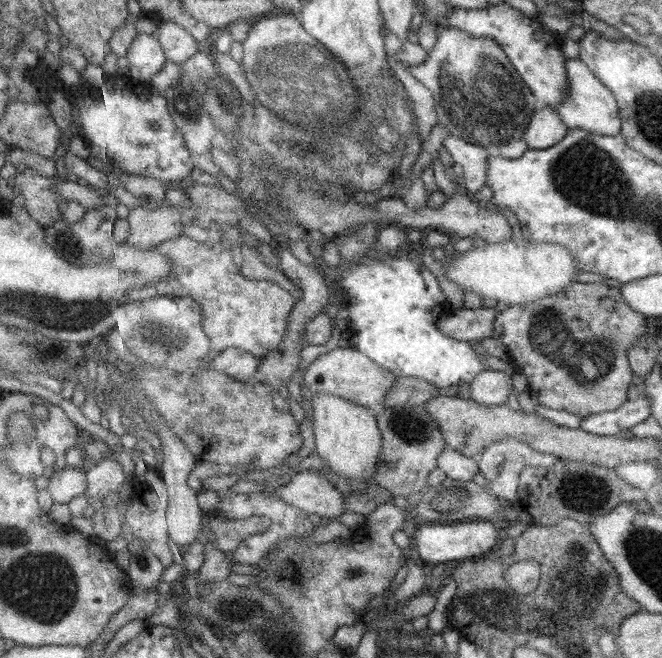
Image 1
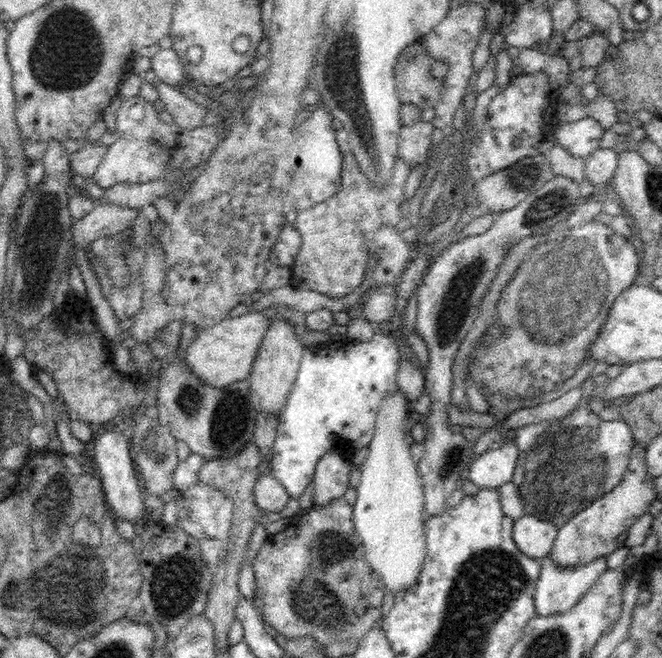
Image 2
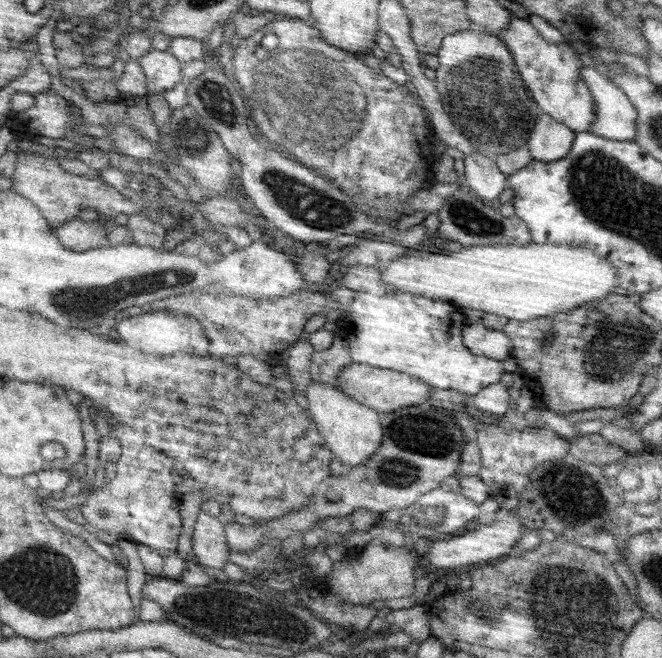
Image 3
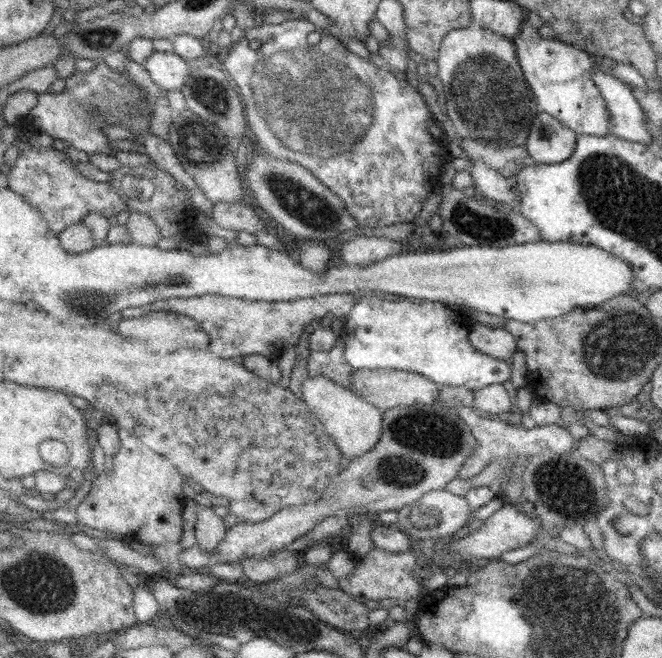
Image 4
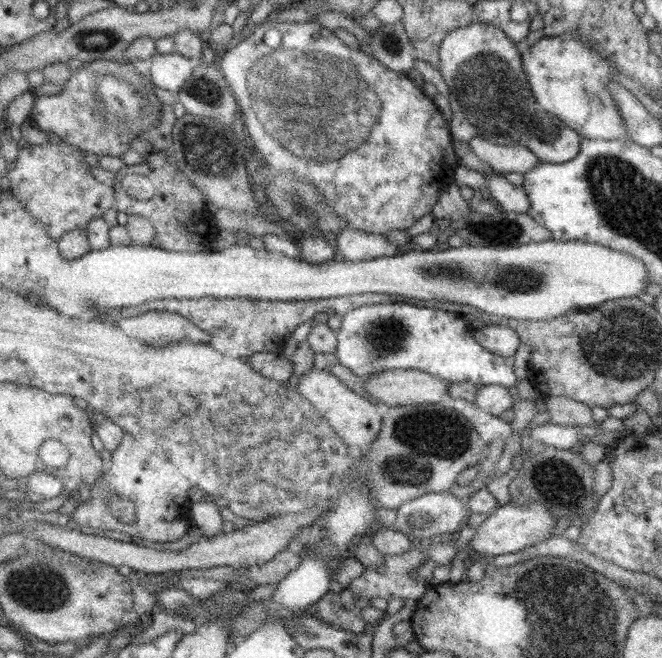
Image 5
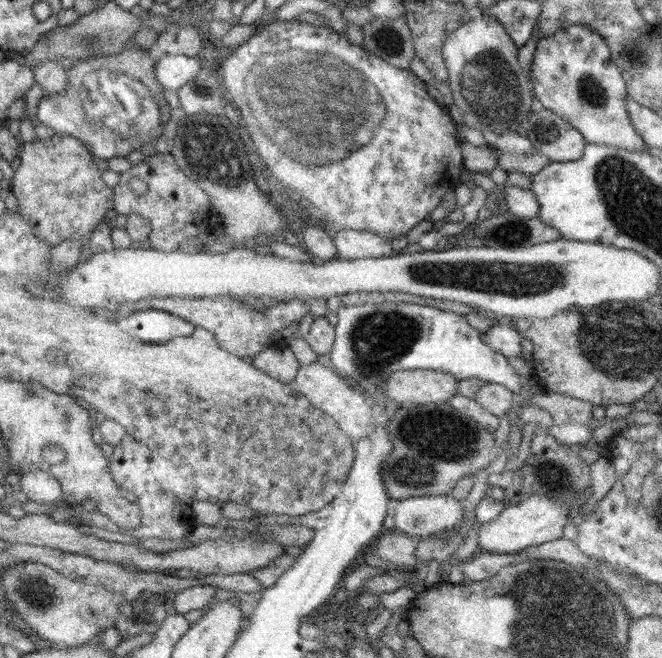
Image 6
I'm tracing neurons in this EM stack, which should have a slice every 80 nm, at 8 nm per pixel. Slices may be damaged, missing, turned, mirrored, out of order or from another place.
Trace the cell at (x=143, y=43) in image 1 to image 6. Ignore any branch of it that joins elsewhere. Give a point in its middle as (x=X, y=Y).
(x=172, y=72)

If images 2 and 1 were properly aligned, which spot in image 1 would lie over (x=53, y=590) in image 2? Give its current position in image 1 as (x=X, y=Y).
(x=574, y=611)

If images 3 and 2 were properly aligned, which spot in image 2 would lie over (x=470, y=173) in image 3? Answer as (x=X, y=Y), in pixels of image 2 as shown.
(x=495, y=459)

